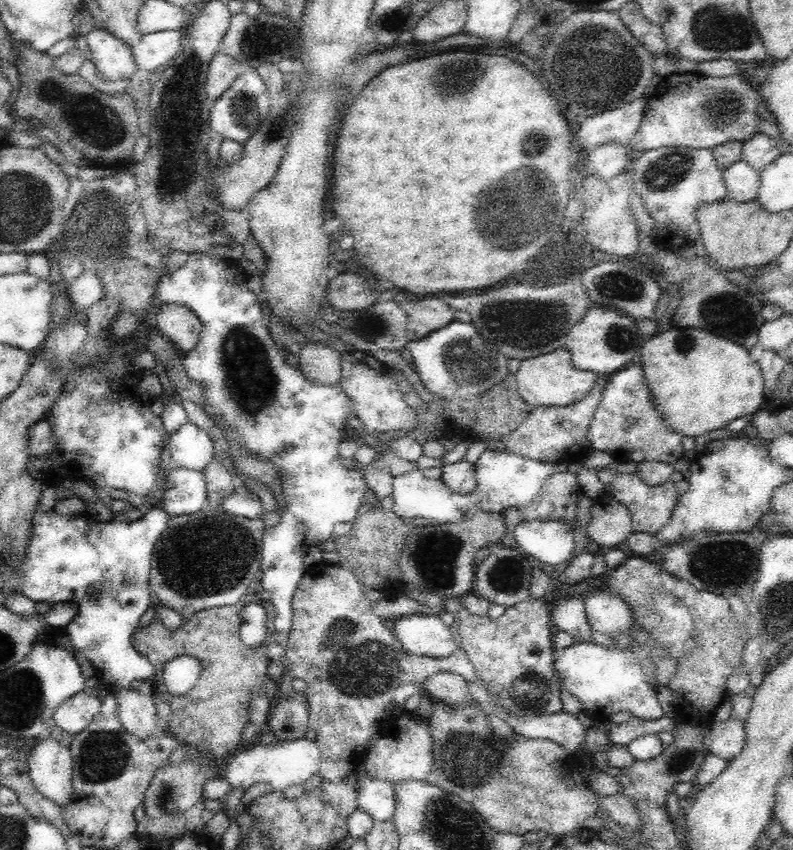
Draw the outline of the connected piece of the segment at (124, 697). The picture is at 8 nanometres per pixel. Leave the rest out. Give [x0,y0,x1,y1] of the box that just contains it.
[115,687,158,741]

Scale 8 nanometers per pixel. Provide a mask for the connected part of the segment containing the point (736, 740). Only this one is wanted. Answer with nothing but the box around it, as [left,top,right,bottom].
[704,717,745,762]

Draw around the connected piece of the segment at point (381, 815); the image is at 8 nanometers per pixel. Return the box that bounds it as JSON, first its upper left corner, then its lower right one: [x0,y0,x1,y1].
[358,777,396,821]

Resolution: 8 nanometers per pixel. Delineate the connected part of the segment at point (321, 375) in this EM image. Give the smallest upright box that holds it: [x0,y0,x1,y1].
[298,341,342,385]

